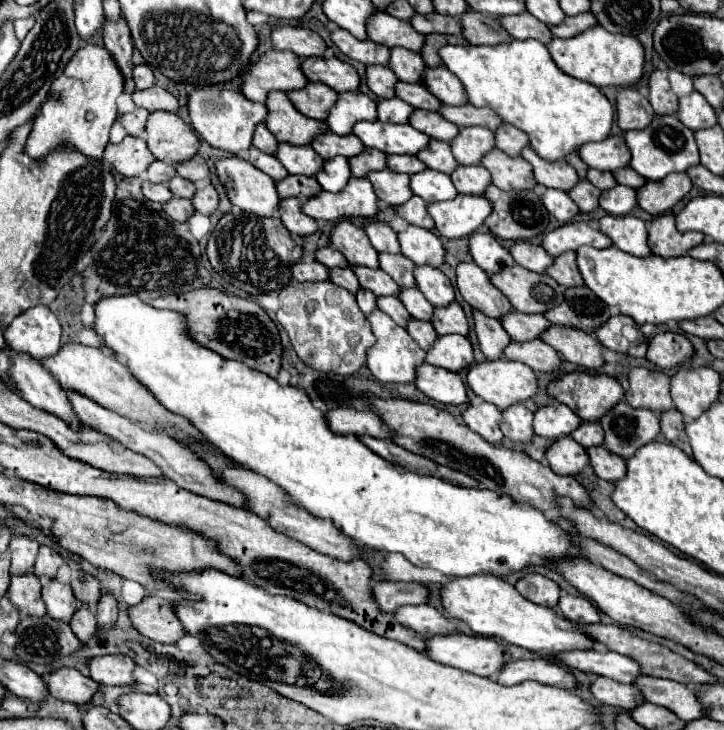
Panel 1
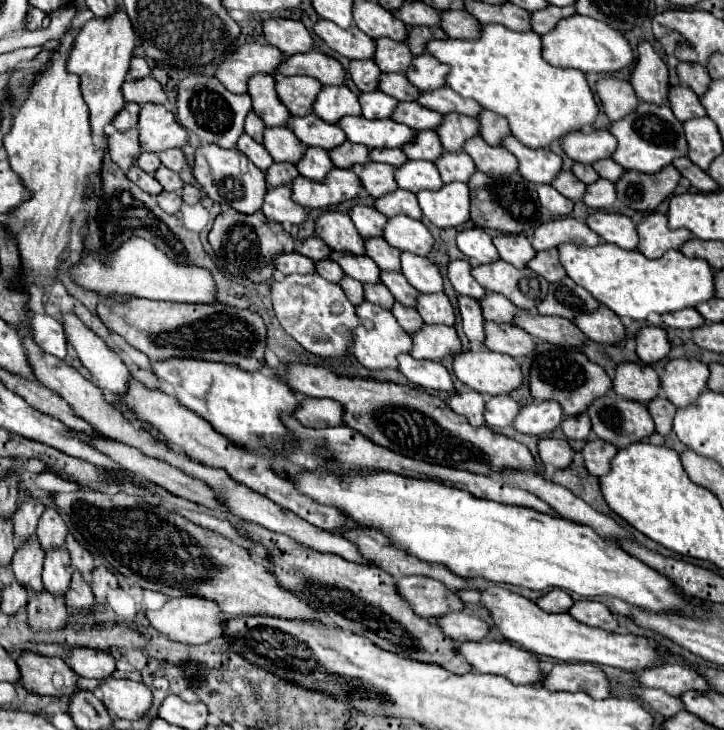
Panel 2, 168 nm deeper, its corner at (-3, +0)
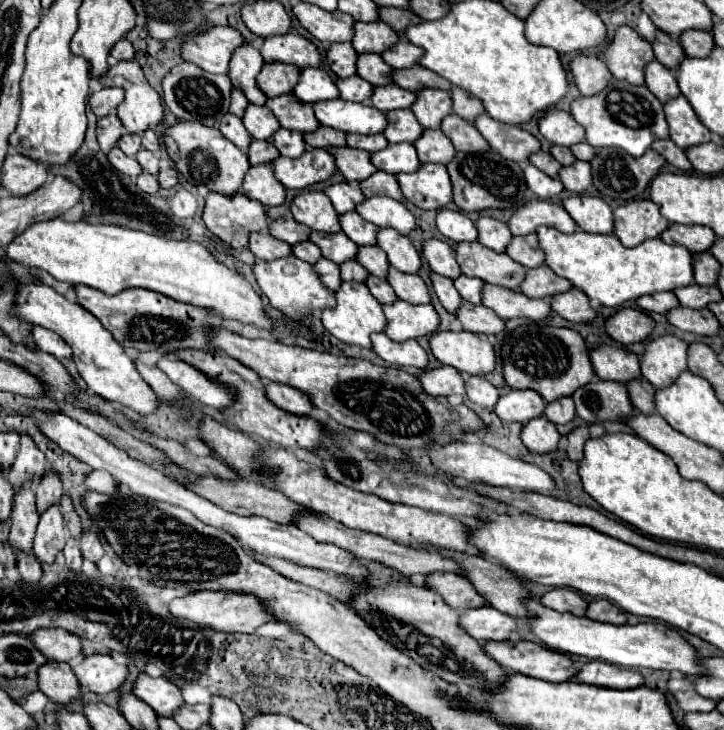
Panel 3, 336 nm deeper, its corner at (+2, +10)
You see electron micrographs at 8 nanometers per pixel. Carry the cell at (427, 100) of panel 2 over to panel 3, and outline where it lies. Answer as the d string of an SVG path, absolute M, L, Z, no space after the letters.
M412 66L408 70L392 70L392 82L402 86L404 90L420 90L424 86L440 86L442 90L450 90L450 82L436 76L434 72L430 72L428 68L422 68L422 66Z

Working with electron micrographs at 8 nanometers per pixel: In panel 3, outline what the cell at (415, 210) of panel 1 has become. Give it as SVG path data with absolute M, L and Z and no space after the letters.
M374 172L372 176L368 176L364 182L360 182L360 190L366 198L372 198L372 196L390 196L394 200L402 200L402 194L400 194L400 188L398 188L398 182L392 174L386 174L386 172Z

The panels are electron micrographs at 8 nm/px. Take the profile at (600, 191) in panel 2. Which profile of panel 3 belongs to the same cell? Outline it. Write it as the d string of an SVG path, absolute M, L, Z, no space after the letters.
M576 160L570 166L562 166L560 172L558 172L558 180L572 194L586 192L590 188L590 184L592 184L592 172L590 172L588 162Z

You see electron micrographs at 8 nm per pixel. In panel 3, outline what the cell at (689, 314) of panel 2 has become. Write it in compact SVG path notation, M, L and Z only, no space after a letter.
M656 292L656 294L646 294L642 298L636 298L636 304L644 310L644 312L660 312L666 314L668 310L678 306L678 300L672 292Z

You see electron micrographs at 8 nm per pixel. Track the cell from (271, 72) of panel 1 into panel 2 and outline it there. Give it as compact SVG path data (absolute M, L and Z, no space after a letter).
M243 44L219 64L217 78L233 94L247 94L247 82L255 74L277 76L279 64L285 60L279 48L271 44Z

